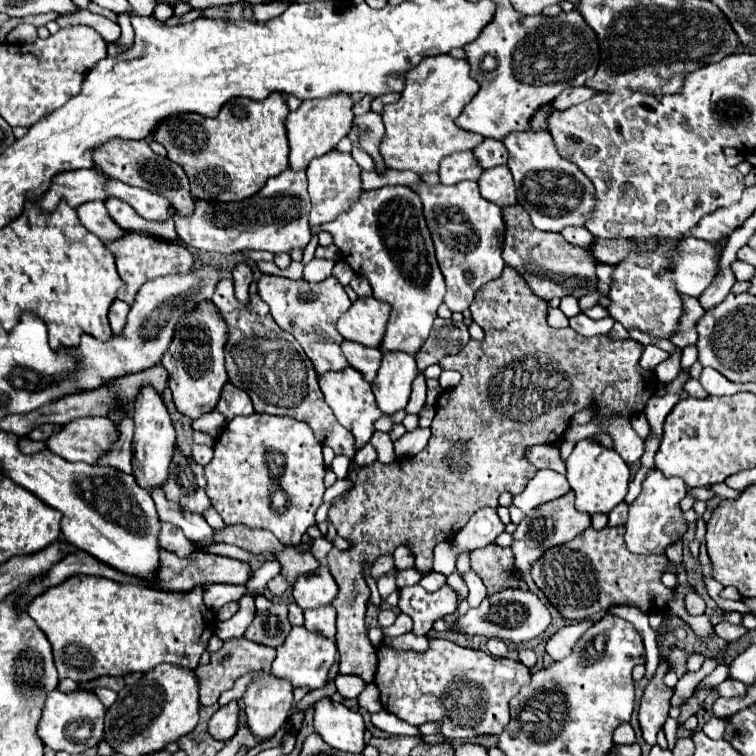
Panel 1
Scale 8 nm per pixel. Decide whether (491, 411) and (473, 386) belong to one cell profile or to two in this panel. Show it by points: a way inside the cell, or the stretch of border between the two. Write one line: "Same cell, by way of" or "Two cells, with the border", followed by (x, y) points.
Same cell, by way of (480, 406)

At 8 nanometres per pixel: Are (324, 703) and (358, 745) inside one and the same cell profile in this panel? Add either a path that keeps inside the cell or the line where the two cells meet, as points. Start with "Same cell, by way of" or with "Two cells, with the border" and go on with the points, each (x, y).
Same cell, by way of (352, 739)

